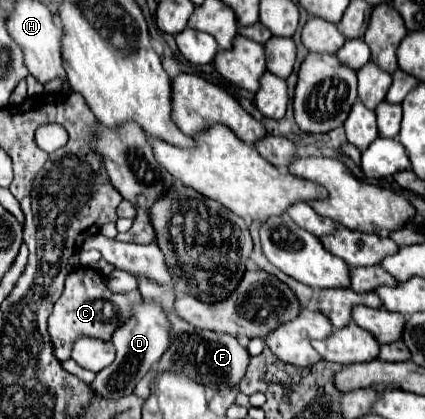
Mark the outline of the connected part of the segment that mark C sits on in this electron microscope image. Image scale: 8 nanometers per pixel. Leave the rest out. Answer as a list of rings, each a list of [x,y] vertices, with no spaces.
[[[75,268],[67,280],[61,298],[49,316],[49,336],[53,342],[53,352],[57,360],[67,360],[71,354],[71,344],[77,336],[87,334],[95,338],[109,338],[111,332],[129,318],[129,304],[141,300],[137,290],[127,294],[113,294],[105,286],[105,278],[91,268]]]

